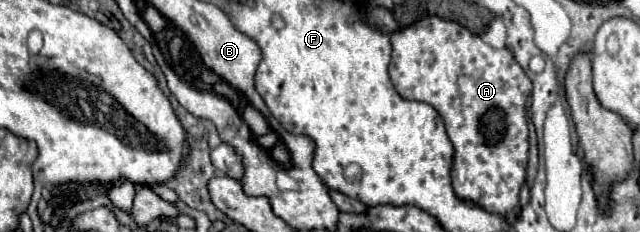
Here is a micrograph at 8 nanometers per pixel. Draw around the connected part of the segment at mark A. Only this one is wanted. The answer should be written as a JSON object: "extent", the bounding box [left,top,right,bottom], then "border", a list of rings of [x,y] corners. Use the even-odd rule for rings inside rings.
{"extent":[389,17,531,215],"border":[[[423,17],[409,27],[397,29],[391,35],[391,45],[393,55],[389,77],[399,95],[433,105],[445,123],[447,135],[455,147],[451,165],[455,195],[461,199],[473,199],[477,205],[497,215],[507,215],[513,211],[519,205],[519,191],[525,183],[529,153],[525,103],[531,93],[529,77],[513,57],[513,51],[509,47],[497,51],[463,25],[441,17]]]}

